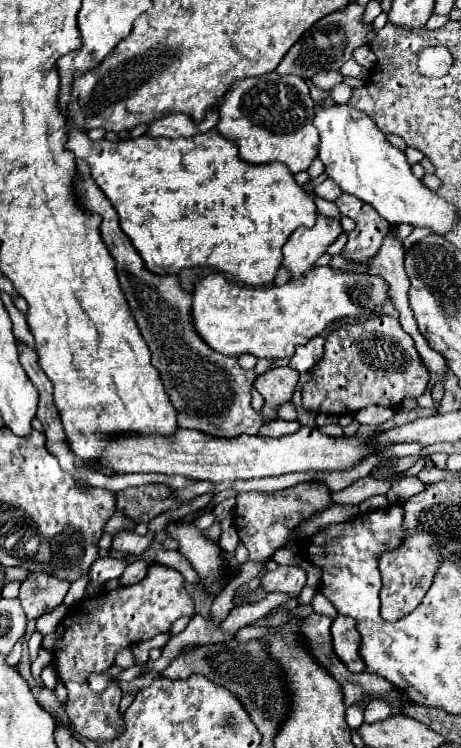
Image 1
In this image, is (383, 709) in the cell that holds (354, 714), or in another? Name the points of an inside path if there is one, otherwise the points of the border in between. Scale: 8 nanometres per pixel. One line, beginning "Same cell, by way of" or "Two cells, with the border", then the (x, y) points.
Two cells, with the border (364, 723), (365, 708), (368, 707), (370, 705), (370, 702), (373, 700)

